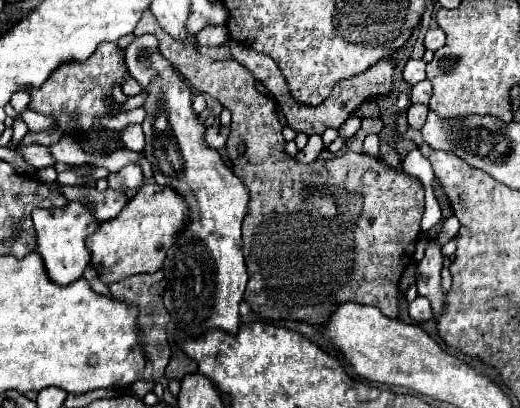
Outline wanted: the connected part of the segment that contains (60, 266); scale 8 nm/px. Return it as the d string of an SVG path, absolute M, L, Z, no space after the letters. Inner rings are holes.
M70 202L66 208L36 208L32 212L32 220L36 230L38 254L44 260L48 278L58 286L68 286L74 280L82 278L82 272L90 262L90 252L84 244L84 238L98 228L94 214L84 204Z

